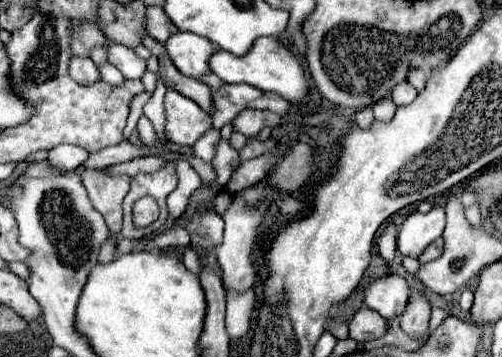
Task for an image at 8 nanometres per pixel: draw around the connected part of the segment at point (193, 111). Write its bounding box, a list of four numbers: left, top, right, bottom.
[164,88,213,145]

